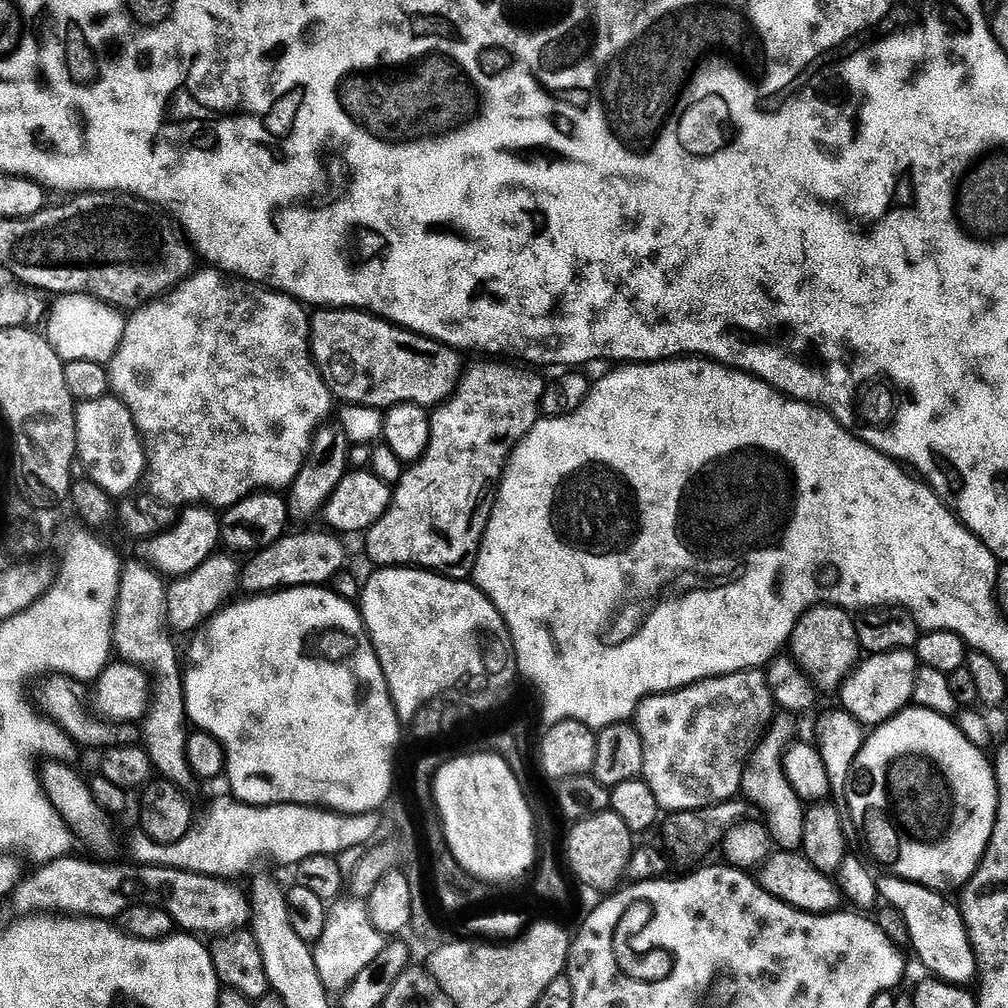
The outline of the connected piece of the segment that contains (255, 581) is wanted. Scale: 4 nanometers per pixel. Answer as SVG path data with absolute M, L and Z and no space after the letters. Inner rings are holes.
M289 531L278 542L260 549L242 570L242 588L248 594L275 592L281 588L315 588L335 581L345 571L348 552L339 535L331 531ZM340 539L340 540L339 540ZM328 580L328 581L327 581Z

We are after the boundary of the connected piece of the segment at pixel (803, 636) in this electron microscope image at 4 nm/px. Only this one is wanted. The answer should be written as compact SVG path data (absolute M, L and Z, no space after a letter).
M816 604L802 614L798 626L794 626L792 631L791 648L793 652L791 655L812 677L817 689L820 690L839 689L862 656L853 613L843 608L836 608L833 604Z

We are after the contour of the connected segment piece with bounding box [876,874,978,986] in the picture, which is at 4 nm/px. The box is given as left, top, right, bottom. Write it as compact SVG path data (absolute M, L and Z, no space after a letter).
M884 874L876 881L879 899L887 907L898 910L906 918L906 930L910 930L908 944L916 951L916 956L929 968L937 980L957 986L971 985L971 980L978 976L976 952L968 937L968 927L964 924L964 914L959 907L951 904L949 897L942 892L935 892L921 884L903 880L891 874Z

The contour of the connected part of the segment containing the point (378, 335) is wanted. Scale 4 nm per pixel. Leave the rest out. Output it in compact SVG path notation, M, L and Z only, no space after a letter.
M363 310L313 311L310 347L320 377L328 383L333 397L345 405L387 410L396 404L420 404L431 409L456 391L462 375L461 353L457 349Z

